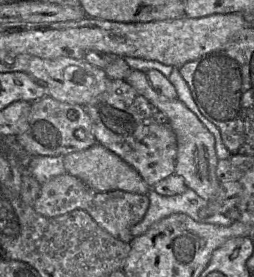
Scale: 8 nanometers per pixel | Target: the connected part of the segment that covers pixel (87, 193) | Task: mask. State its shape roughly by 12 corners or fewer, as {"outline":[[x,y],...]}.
{"outline":[[65,173],[42,185],[33,207],[47,218],[83,210],[130,243],[147,195],[96,191]]}

